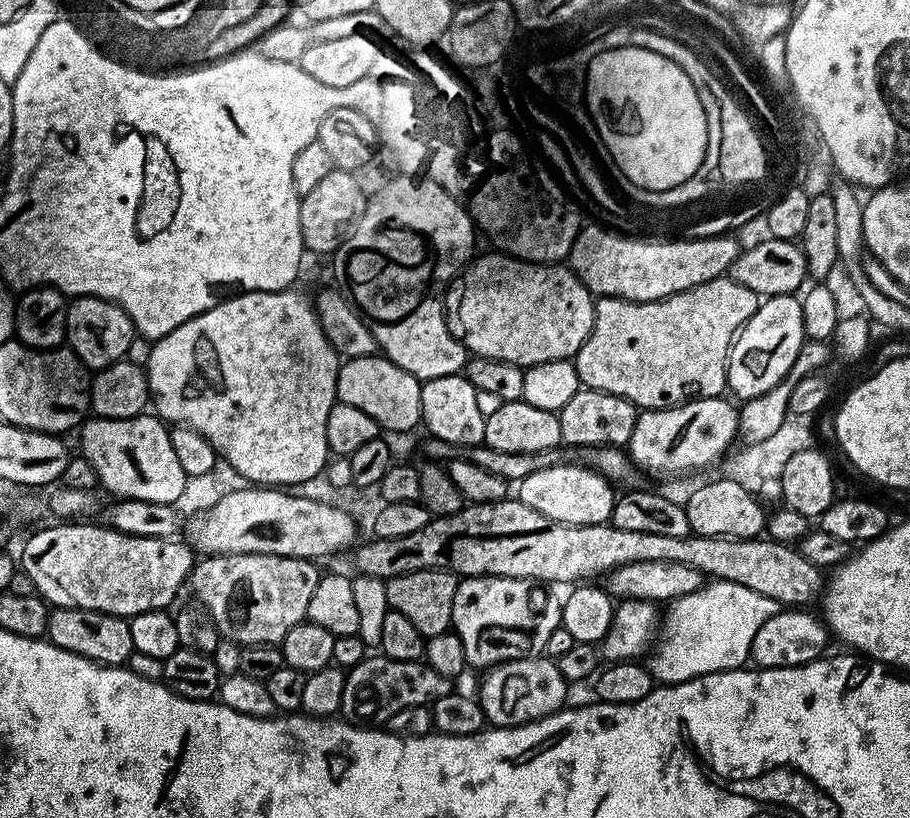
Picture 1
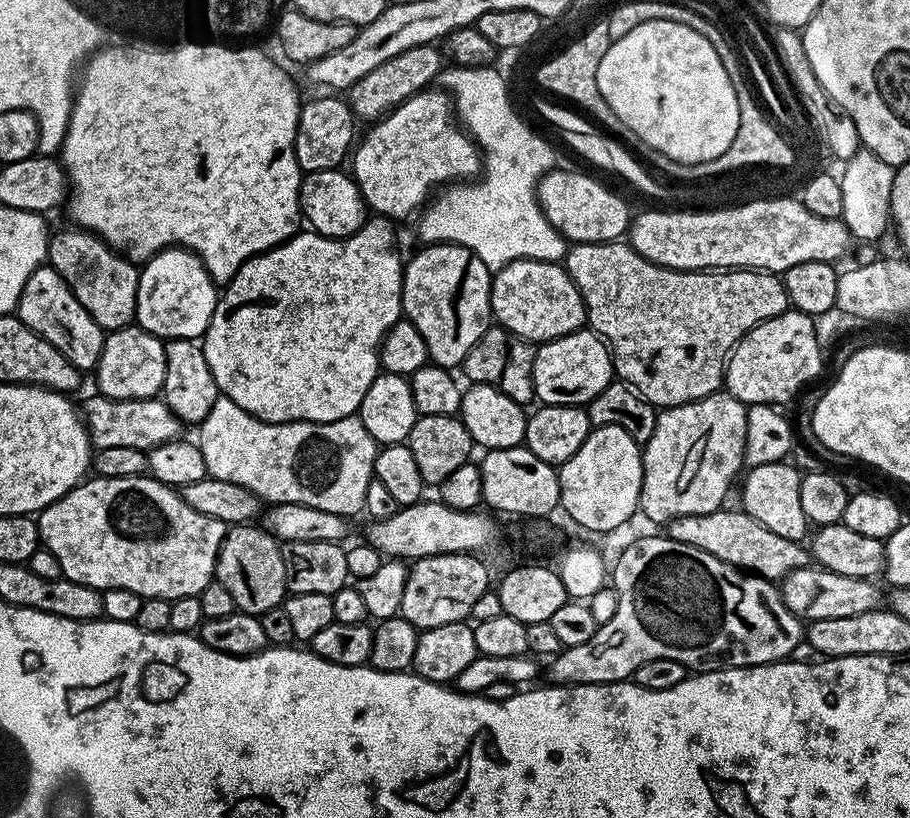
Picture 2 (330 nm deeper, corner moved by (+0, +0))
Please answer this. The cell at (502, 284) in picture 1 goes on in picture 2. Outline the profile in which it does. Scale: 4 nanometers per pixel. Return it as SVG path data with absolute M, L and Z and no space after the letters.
M515 260L499 269L492 278L492 314L499 327L533 342L557 340L559 336L581 331L586 324L584 299L568 277L568 269L551 260Z

